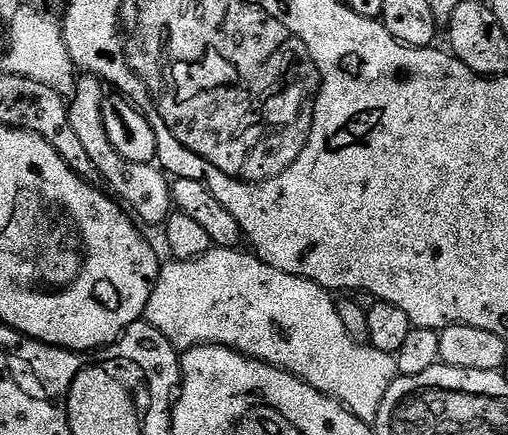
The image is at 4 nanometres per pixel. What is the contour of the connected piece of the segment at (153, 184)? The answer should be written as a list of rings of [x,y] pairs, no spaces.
[[[82,75],[77,81],[77,89],[69,103],[71,127],[75,130],[81,145],[86,148],[91,162],[95,162],[95,170],[101,175],[102,181],[106,185],[109,183],[108,191],[142,225],[164,225],[174,211],[170,177],[156,163],[127,162],[127,158],[123,158],[123,154],[119,154],[115,146],[111,146],[111,138],[107,138],[107,130],[103,130],[103,106],[106,99],[106,85],[96,76]]]

